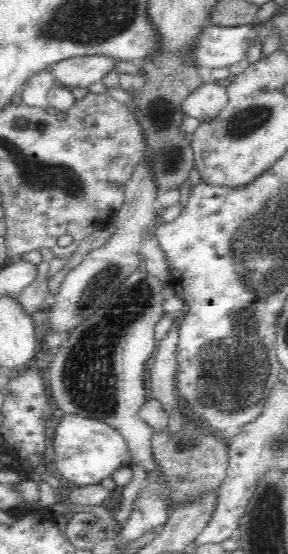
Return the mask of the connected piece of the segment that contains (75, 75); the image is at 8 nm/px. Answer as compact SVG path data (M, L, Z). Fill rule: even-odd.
M102 54L75 56L51 65L50 71L57 84L73 89L87 89L91 84L102 81L108 72L116 72L118 59Z

